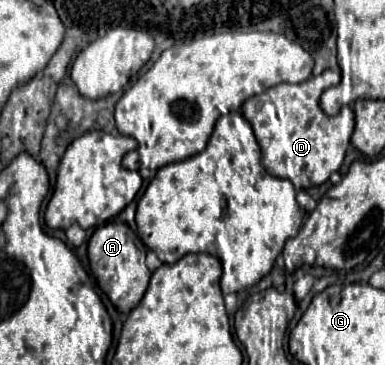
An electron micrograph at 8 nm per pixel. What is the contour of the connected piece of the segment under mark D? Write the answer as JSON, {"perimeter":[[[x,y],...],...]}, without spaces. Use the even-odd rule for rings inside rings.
{"perimeter":[[[324,70],[320,76],[312,76],[300,84],[278,84],[260,96],[248,98],[242,106],[242,114],[252,124],[254,136],[260,138],[262,162],[264,162],[266,170],[272,176],[288,178],[296,190],[324,184],[330,178],[330,174],[342,166],[342,160],[344,160],[344,154],[347,152],[350,136],[354,130],[354,114],[350,108],[344,108],[338,116],[328,116],[320,108],[322,92],[330,86],[336,86],[338,82],[340,82],[340,72]]]}

